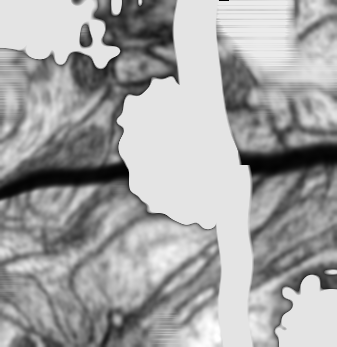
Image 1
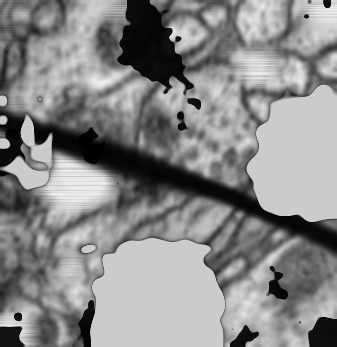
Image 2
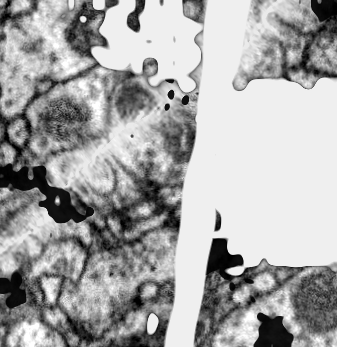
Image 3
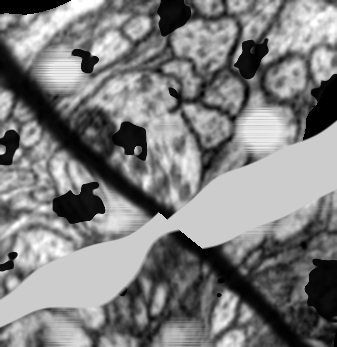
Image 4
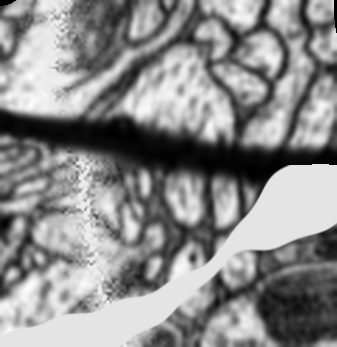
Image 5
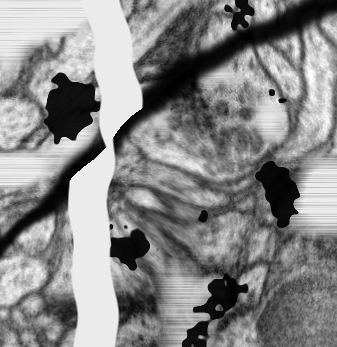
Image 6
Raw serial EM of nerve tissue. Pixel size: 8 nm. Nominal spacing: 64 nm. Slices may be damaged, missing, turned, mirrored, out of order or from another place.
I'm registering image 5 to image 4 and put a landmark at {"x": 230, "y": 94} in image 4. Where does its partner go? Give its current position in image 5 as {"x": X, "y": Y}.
{"x": 268, "y": 55}

